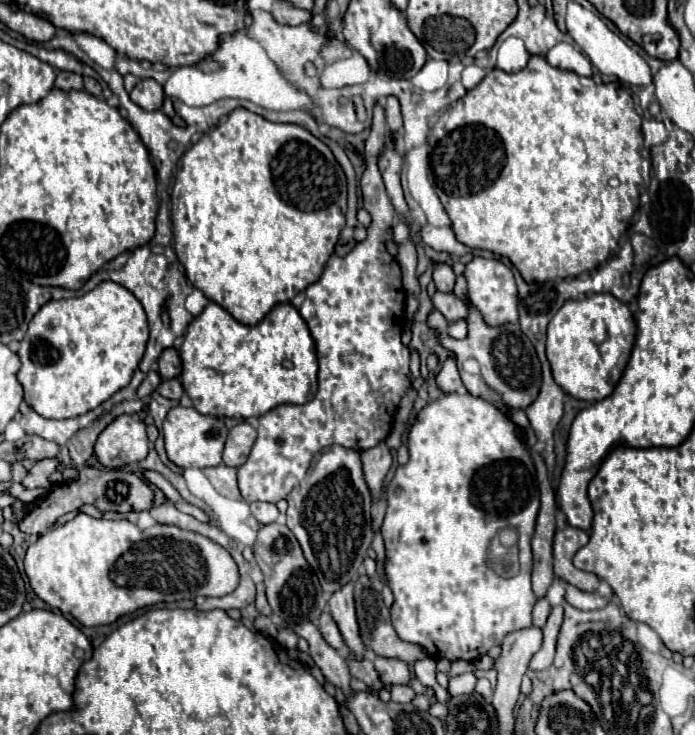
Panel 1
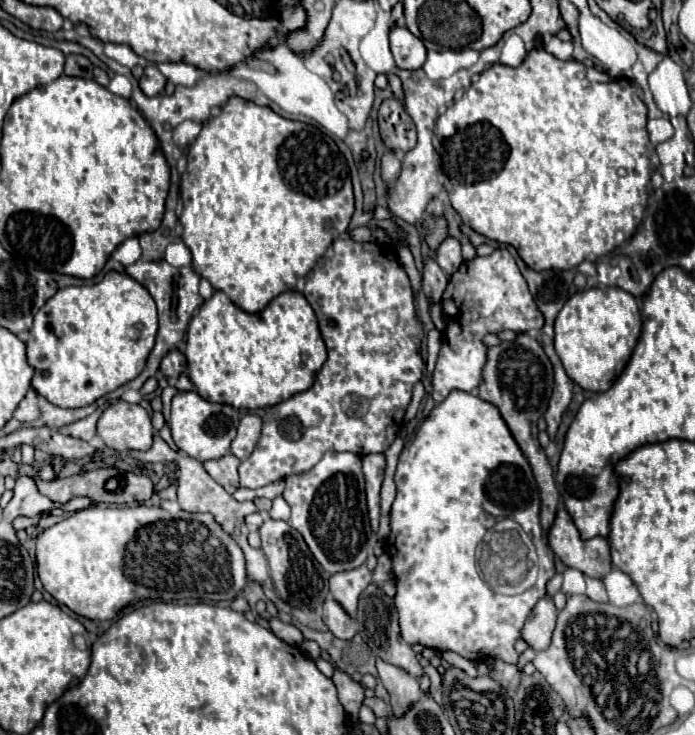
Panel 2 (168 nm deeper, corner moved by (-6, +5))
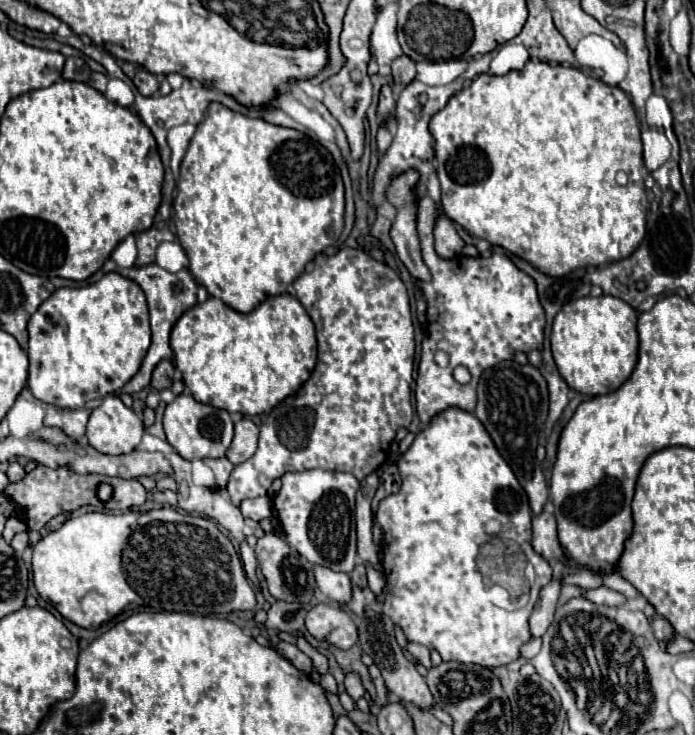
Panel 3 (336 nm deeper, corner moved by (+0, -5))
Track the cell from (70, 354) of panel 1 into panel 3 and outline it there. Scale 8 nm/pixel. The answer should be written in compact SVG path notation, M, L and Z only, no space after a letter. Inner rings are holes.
M109 272L85 288L59 288L29 318L27 388L45 404L83 408L91 400L119 392L139 372L149 344L149 312L137 282Z

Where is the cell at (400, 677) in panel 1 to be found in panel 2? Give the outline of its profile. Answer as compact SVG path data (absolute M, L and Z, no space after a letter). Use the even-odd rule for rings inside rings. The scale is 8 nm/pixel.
M377 658L377 672L379 672L383 686L387 688L391 696L391 710L395 716L401 716L405 708L409 708L413 702L421 698L423 692L419 688L419 680L407 674L403 668Z

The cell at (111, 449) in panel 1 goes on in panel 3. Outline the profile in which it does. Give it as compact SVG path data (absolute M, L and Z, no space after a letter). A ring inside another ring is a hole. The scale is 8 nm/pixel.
M115 394L105 396L103 402L93 408L87 422L87 440L103 454L127 454L135 450L143 432L143 420Z

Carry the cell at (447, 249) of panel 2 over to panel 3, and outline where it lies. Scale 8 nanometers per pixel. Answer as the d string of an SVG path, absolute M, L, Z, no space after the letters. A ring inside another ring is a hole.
M445 214L437 216L433 234L435 234L435 250L437 250L439 256L443 256L443 258L455 258L455 256L461 254L465 242L457 234L453 220L449 220Z

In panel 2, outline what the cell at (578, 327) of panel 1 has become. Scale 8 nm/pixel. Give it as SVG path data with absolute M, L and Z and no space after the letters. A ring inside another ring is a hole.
M597 286L573 294L555 320L555 352L567 376L583 390L605 392L623 372L641 332L637 300L621 290Z

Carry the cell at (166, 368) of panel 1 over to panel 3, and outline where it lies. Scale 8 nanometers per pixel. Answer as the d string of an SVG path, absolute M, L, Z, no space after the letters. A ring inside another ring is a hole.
M163 360L157 364L157 368L153 370L153 378L151 378L151 388L155 390L165 390L171 388L173 382L173 364L169 360Z

